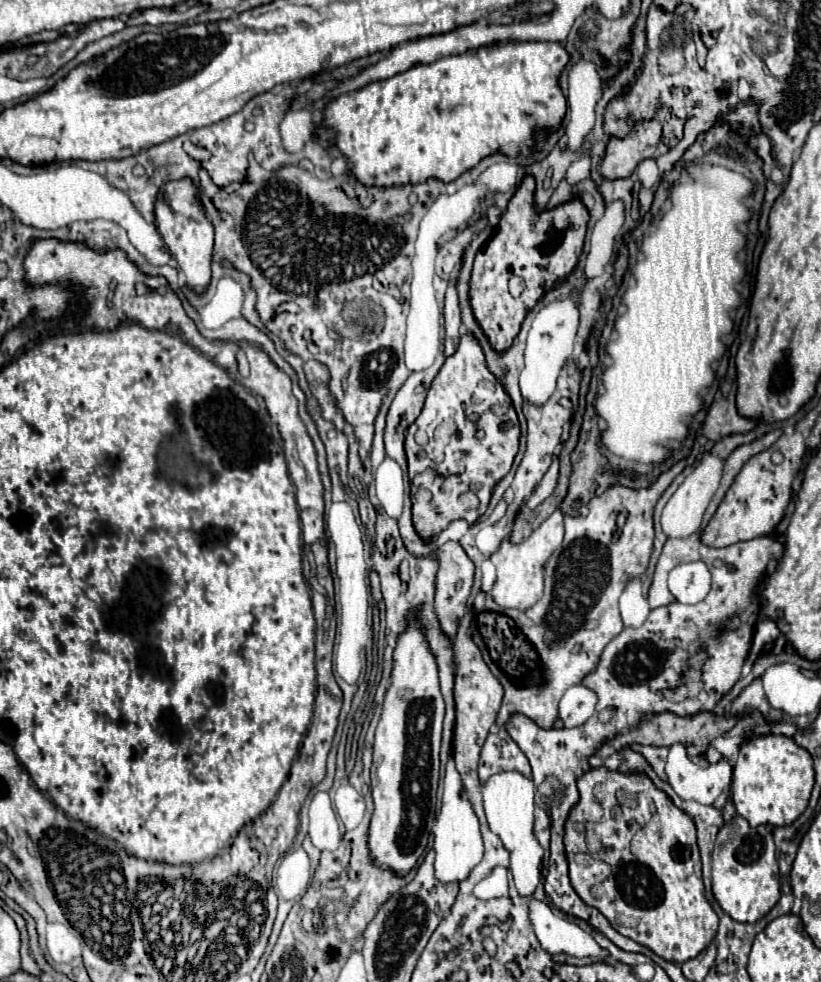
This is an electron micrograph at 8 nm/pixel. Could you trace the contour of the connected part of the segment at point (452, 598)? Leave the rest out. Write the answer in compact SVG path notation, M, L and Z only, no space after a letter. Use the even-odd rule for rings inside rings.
M447 541L445 545L441 545L437 549L437 563L439 563L439 571L437 571L437 579L435 579L435 613L437 613L439 625L441 625L441 633L447 639L453 639L457 635L459 619L465 615L465 605L471 595L475 567L473 567L473 561L463 551L463 547L455 541Z

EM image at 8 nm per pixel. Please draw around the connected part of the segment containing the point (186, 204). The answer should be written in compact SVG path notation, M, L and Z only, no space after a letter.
M189 179L165 181L159 187L155 201L155 225L165 239L167 249L177 259L177 265L187 275L187 283L197 291L205 291L211 279L211 255L213 255L213 225L205 217L205 207L199 199L197 185Z

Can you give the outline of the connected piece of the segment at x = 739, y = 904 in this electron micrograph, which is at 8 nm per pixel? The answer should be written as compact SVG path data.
M735 815L725 823L715 841L711 853L713 867L713 895L721 909L731 915L731 919L741 923L755 923L779 901L779 867L775 857L775 843L771 831L765 825L751 827L741 815Z

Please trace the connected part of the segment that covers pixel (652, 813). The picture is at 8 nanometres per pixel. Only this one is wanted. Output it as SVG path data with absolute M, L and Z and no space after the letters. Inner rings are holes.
M597 767L581 775L577 787L581 797L565 821L563 835L569 879L575 893L587 905L601 911L615 931L649 947L659 957L679 963L697 957L717 933L719 917L703 893L701 855L693 819L675 807L669 795L657 789L643 773L619 773ZM589 839L601 839L601 845L591 847ZM601 863L607 863L611 869L605 879L601 879Z

